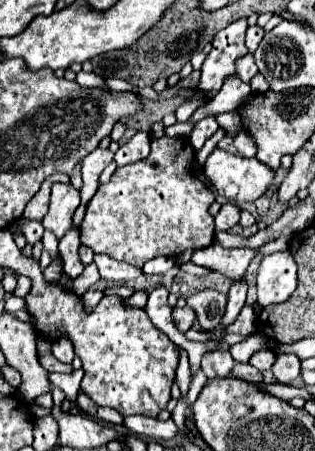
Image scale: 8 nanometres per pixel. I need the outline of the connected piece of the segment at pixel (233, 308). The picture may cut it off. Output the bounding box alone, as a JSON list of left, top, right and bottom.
[220,280,246,328]

